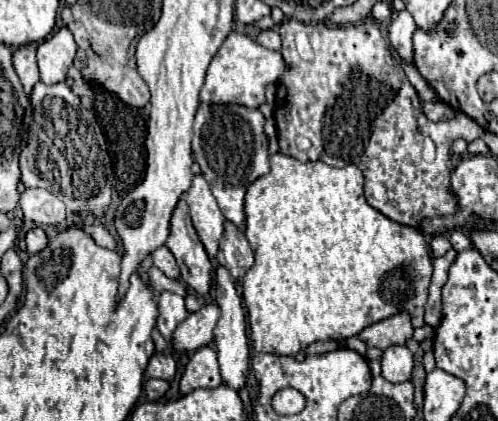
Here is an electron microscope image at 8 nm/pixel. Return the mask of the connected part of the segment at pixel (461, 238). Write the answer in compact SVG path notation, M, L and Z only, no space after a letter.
M452 230L449 241L456 252L464 252L464 250L474 248L474 246L472 246L472 240L470 240L462 230Z

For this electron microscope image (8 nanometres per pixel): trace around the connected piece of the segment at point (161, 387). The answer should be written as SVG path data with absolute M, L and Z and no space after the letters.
M150 378L146 384L144 384L144 390L146 390L146 396L148 400L158 400L164 396L164 392L168 390L168 382L166 380L156 380L156 378Z

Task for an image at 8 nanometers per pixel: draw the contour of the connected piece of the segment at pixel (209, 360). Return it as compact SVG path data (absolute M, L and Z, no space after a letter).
M202 346L194 352L180 378L180 392L190 394L196 388L216 388L222 384L216 350Z

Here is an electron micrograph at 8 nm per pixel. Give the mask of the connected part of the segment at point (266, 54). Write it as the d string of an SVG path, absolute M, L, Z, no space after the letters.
M232 32L208 66L200 100L208 104L242 104L246 108L258 108L266 102L266 86L276 84L286 70L288 64L280 52L260 46L246 34Z

